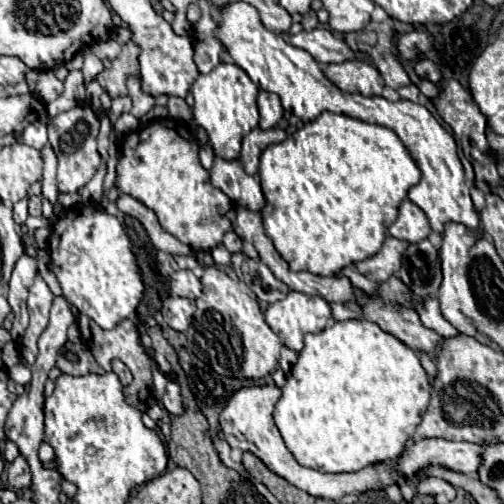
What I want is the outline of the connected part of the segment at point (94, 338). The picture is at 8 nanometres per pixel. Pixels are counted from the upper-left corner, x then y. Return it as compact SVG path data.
M80 315L78 317L78 327L80 327L80 337L84 341L84 345L90 349L90 353L94 355L94 359L98 361L98 365L104 369L104 371L110 371L110 361L114 357L118 357L134 375L134 381L132 385L124 387L124 395L126 395L126 403L130 403L132 407L138 407L138 409L146 409L146 399L150 397L152 393L152 359L146 355L142 343L140 343L140 335L138 335L138 329L136 325L130 321L130 319L124 319L120 321L114 329L110 331L104 331L102 327L98 327L90 317L86 315Z

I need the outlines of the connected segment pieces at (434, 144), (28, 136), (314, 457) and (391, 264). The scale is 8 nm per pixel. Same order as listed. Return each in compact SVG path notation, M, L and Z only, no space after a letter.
M226 3L218 13L222 21L214 29L214 37L224 45L234 63L240 65L254 83L258 83L264 91L276 93L280 97L282 107L286 111L292 111L304 123L314 121L322 111L332 111L392 129L416 161L418 169L422 171L420 181L410 187L408 199L414 205L422 207L432 229L442 233L446 221L456 221L478 231L478 215L472 209L470 191L464 183L464 169L456 153L456 143L426 107L404 99L392 103L384 97L364 97L360 93L352 95L340 91L334 83L324 77L310 53L286 43L280 33L266 29L260 21L258 11L248 3Z
M32 123L24 129L22 133L22 141L34 149L42 149L48 141L48 135L46 135L46 127L42 123Z
M350 319L304 337L304 347L274 407L274 423L300 465L322 473L350 473L386 459L398 459L406 441L422 421L428 401L430 381L418 355L376 323Z
M388 235L386 241L384 241L384 245L382 245L382 249L374 257L356 263L356 269L364 277L368 277L370 281L382 283L382 281L386 281L390 275L394 275L400 269L402 255L404 255L406 247L408 245L404 241Z

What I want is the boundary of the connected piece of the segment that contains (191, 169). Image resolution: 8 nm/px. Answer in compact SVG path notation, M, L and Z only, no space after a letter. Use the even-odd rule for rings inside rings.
M160 119L128 133L120 147L116 165L116 189L150 207L160 225L192 249L212 249L232 229L236 205L210 183L200 165L198 143L186 121Z

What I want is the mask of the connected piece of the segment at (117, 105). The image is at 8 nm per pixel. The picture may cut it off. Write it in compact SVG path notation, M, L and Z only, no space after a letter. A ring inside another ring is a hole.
M130 95L116 97L116 99L112 101L112 123L114 123L114 119L116 119L120 113L130 111L130 107L132 107L132 99L130 99Z

